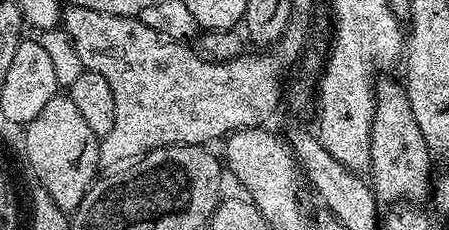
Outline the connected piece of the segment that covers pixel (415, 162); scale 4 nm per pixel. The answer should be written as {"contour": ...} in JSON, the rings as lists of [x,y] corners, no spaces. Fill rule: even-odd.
{"contour":[[[378,79],[375,84],[376,110],[373,111],[371,142],[369,143],[369,177],[374,196],[380,201],[417,202],[424,199],[431,188],[431,159],[422,131],[411,113],[405,89],[400,83]],[[403,199],[409,200],[403,200]]]}

